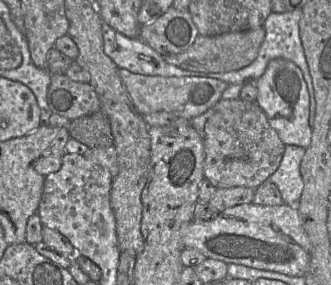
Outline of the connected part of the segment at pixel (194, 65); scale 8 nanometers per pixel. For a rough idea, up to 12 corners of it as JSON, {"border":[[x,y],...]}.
{"border":[[262,27],[198,36],[183,53],[163,56],[187,71],[227,73],[249,66]]}

